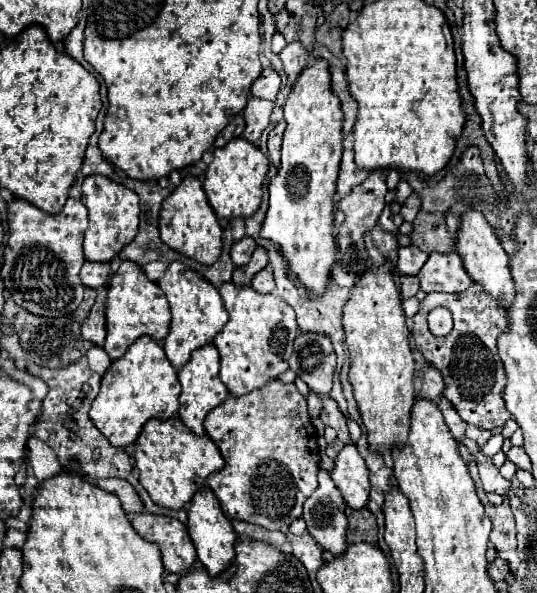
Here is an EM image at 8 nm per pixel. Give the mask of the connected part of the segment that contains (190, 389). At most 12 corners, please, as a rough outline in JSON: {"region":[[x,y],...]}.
{"region":[[214,345],[178,371],[178,417],[204,435],[206,415],[228,397]]}

